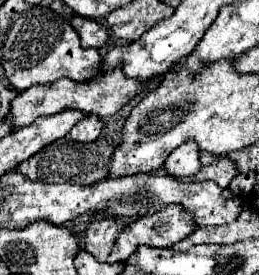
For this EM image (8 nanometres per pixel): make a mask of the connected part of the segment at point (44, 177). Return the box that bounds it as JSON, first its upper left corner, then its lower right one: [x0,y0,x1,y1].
[16,114,122,186]

